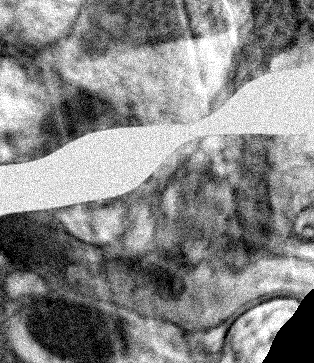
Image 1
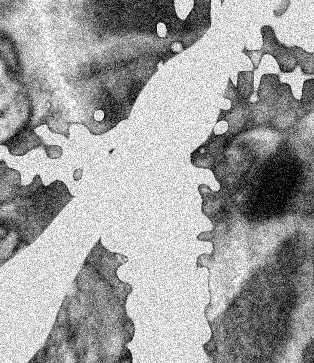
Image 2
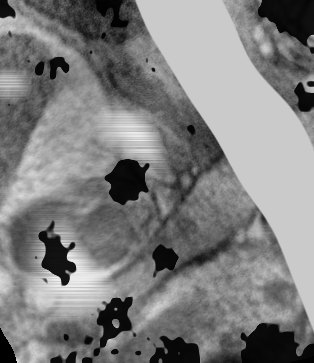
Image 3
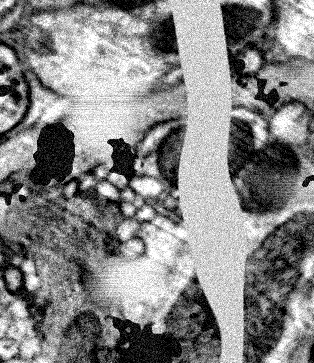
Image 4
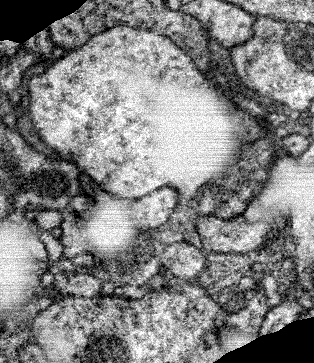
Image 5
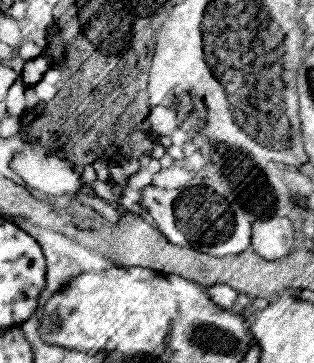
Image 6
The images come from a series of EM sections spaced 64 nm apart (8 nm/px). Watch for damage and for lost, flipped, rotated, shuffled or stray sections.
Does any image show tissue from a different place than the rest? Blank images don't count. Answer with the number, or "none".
5

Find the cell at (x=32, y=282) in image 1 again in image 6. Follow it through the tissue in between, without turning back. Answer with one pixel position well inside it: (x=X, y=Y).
(x=222, y=294)

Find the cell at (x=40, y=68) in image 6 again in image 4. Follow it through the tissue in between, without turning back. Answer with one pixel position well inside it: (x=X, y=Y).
(x=14, y=277)

